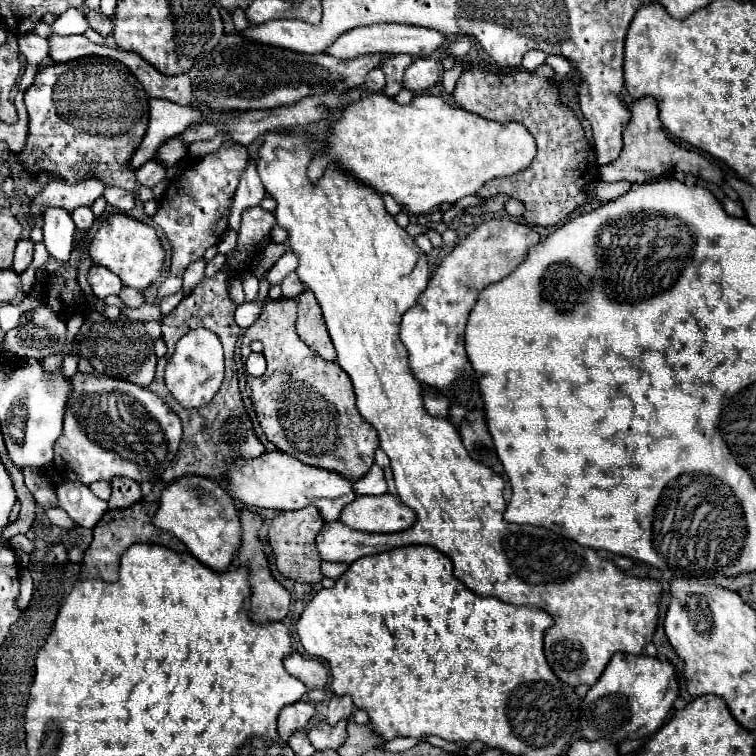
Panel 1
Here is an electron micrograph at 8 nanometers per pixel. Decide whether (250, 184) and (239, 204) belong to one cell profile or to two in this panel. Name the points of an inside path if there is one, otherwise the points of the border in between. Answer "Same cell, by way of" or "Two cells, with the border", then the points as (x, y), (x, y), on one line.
Same cell, by way of (254, 195), (245, 201)

